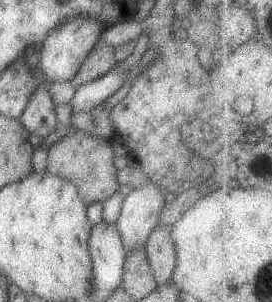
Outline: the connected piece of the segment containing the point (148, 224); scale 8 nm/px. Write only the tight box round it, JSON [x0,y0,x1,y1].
[115,182,166,251]

